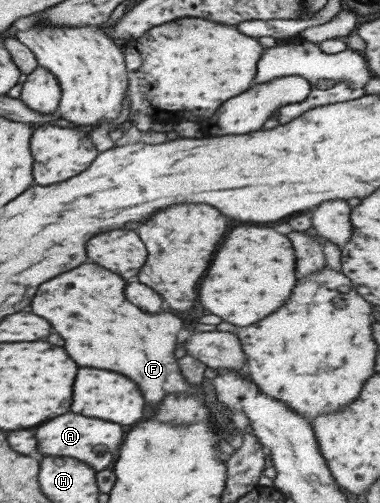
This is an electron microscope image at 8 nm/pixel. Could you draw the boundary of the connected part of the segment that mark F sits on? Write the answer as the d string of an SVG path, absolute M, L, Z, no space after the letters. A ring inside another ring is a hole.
M83 263L41 283L29 309L33 315L43 317L51 329L63 337L65 353L79 367L107 369L125 375L139 387L147 407L155 409L161 399L171 393L193 395L195 387L185 383L174 357L177 333L183 328L183 321L169 313L149 315L131 303L121 307L125 303L123 285L125 281L115 273L93 263Z

